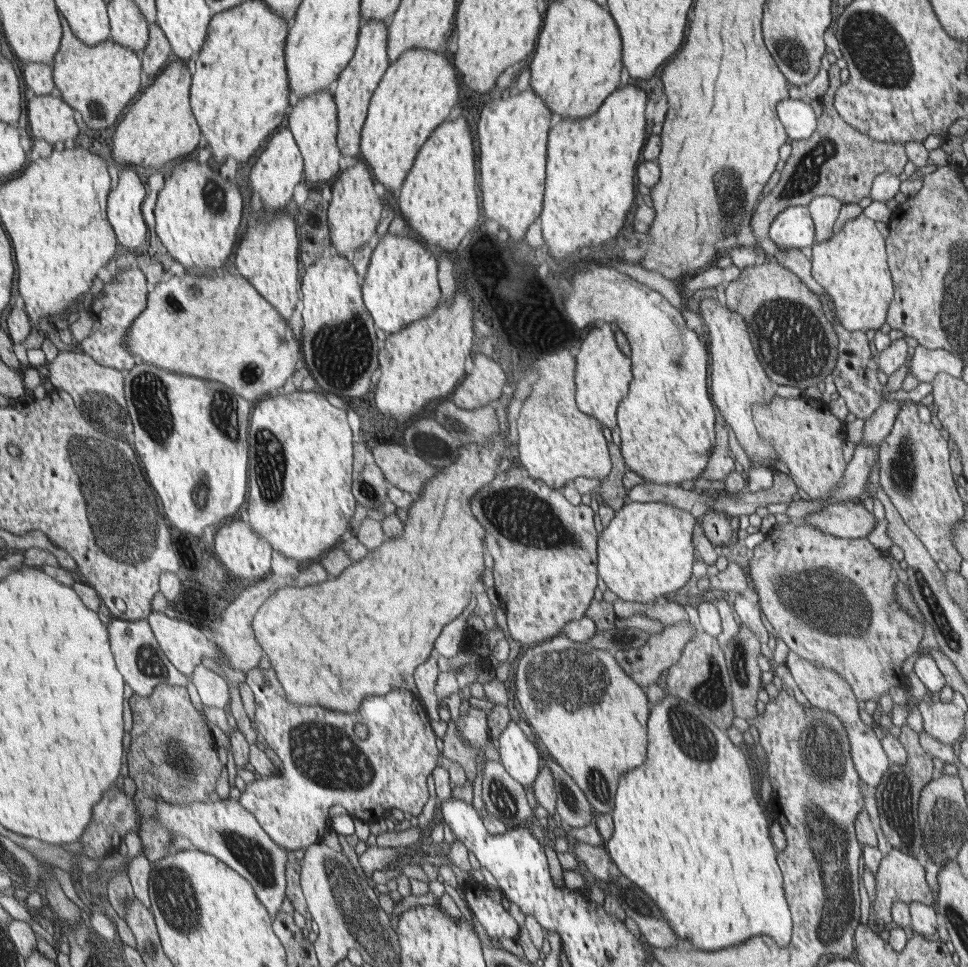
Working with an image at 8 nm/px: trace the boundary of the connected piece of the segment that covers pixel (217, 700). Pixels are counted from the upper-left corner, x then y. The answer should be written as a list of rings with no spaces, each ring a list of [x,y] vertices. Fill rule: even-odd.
[[[202,665],[193,672],[190,680],[196,686],[201,701],[206,706],[223,709],[229,705],[231,700],[229,686],[216,672]]]

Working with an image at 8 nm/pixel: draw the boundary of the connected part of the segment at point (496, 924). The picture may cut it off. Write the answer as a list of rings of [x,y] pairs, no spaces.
[[[464,891],[464,896],[466,896],[466,900],[476,915],[476,918],[487,930],[490,937],[500,942],[501,938],[516,938],[518,936],[518,924],[516,924],[516,920],[508,914],[508,911],[504,910],[504,907],[500,906],[500,902],[496,904],[494,900],[490,900],[486,892]]]

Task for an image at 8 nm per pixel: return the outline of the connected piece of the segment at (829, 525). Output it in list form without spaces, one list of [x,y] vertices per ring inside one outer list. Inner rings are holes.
[[[860,499],[828,505],[802,519],[818,530],[840,538],[864,538],[875,528],[874,516]]]

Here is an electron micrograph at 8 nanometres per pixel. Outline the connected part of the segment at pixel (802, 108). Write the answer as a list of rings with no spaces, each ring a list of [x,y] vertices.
[[[802,99],[781,100],[777,104],[777,115],[782,119],[786,134],[794,141],[810,138],[818,125],[812,106]]]

